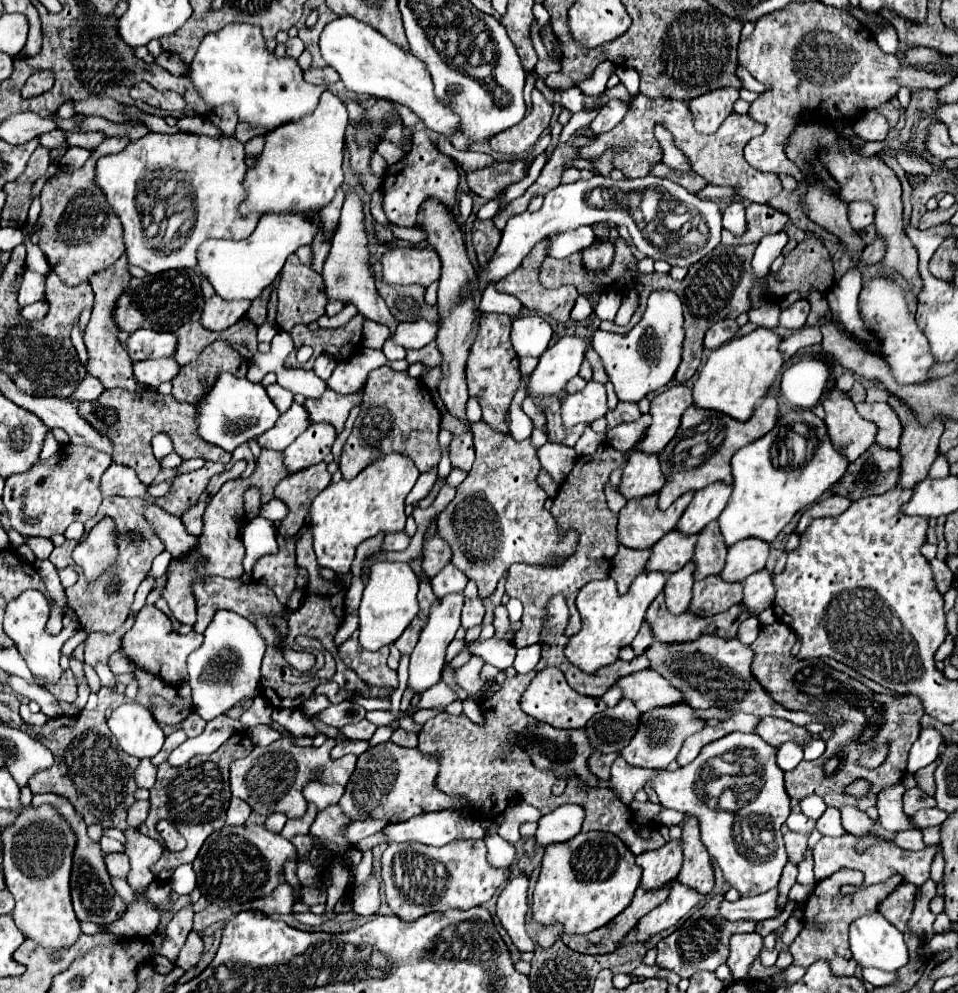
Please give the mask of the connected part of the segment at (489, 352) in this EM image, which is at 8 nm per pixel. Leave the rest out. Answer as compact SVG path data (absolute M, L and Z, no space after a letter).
M481 314L479 318L479 332L471 346L467 358L467 386L469 396L475 396L479 406L483 408L483 422L503 432L509 432L509 426L503 426L503 414L507 414L513 394L519 386L521 372L519 372L519 358L511 346L511 318L505 314Z

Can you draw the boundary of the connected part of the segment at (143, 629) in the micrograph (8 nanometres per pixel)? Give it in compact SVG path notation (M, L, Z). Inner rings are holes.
M143 606L143 610L137 614L135 626L125 634L123 638L123 652L131 658L131 662L137 668L143 668L151 674L155 674L159 680L171 684L171 686L181 686L187 682L187 656L199 648L203 642L203 636L194 630L186 635L177 634L171 628L169 618L157 610L155 606Z

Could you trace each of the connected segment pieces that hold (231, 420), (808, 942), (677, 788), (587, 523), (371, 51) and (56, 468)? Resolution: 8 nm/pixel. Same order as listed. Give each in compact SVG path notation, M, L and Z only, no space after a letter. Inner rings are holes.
M219 374L215 384L199 402L197 408L197 434L209 444L215 444L227 452L233 452L237 446L259 438L263 432L275 426L279 418L279 410L275 410L275 404L269 400L265 388L261 384L253 384L247 378L237 378L233 374Z
M839 870L833 876L817 882L813 894L805 902L805 916L803 916L805 928L799 932L799 936L793 940L793 944L789 948L793 954L795 966L809 968L817 960L827 960L831 964L831 972L835 976L853 976L857 962L851 954L849 938L847 938L847 930L849 930L851 922L857 920L859 916L875 914L879 902L883 898L887 898L903 880L899 876L895 876L895 878L889 878L887 882L869 886L869 890L855 890L853 894L841 892L843 884L861 884L861 882L863 882L863 874L859 874L857 870L855 872L853 870ZM819 924L823 924L825 930L815 930L815 926L819 926Z
M731 732L707 746L701 748L695 762L675 770L675 772L655 772L627 766L627 762L617 756L611 766L611 786L615 796L621 802L631 804L637 790L641 790L647 782L655 788L661 806L679 810L681 814L689 814L699 820L701 842L707 848L709 856L717 860L723 870L725 880L741 892L741 896L757 896L779 884L781 870L787 862L785 842L781 834L781 826L785 824L791 806L789 796L783 784L783 770L775 762L777 748L767 744L757 734ZM727 752L743 752L739 758L739 782L735 784L713 784L715 770L711 766L713 758L721 758Z
M601 444L599 448L597 448L597 452L591 456L591 458L579 458L577 462L575 462L575 466L573 466L573 470L569 472L569 476L565 478L565 482L561 484L561 488L559 488L559 494L553 498L553 506L551 506L551 514L557 518L557 522L559 522L559 526L563 528L563 530L569 530L569 528L573 528L573 530L577 530L579 534L581 534L581 542L579 542L579 546L577 546L577 552L571 556L571 558L567 558L567 562L563 562L561 566L553 566L553 568L539 568L539 566L527 566L527 564L511 564L511 568L509 568L509 578L507 578L507 594L511 596L511 598L517 598L517 600L521 600L523 602L523 618L521 618L521 628L517 630L517 634L515 634L515 638L513 638L513 644L515 644L515 648L525 648L525 646L531 646L531 644L535 644L537 640L539 640L539 632L541 632L541 624L543 624L543 612L545 612L545 606L547 606L547 602L549 602L549 598L553 596L553 594L557 594L557 592L561 592L563 596L565 596L565 600L567 600L567 606L569 606L569 612L571 612L571 618L569 618L569 624L567 624L567 628L565 628L565 636L573 636L575 632L579 632L579 626L581 626L581 618L579 618L579 612L577 612L577 608L575 608L575 598L577 598L577 594L579 594L579 590L583 588L583 584L589 584L591 580L603 580L603 578L607 578L609 576L609 566L611 566L611 560L613 560L613 556L617 554L617 514L613 514L609 508L607 508L607 502L605 502L605 494L603 494L603 486L605 486L605 482L609 480L609 474L615 470L615 468L623 468L625 466L625 462L627 462L627 456L629 456L631 452L627 452L627 454L621 454L619 450L615 450L615 448L611 448L611 446L607 446L607 444Z
M343 16L325 26L319 46L321 46L321 54L325 62L339 72L349 92L369 94L377 100L403 104L411 112L415 112L429 130L443 134L447 138L451 138L453 134L461 130L459 116L451 112L449 106L437 100L433 92L433 82L425 64L419 58L415 58L411 52L405 52L401 46L395 46L393 42L389 42L375 28L351 16Z
M63 446L55 456L43 464L35 464L27 474L17 474L7 478L3 502L9 510L11 528L23 536L51 538L53 534L63 534L73 522L87 522L97 514L101 504L99 480L109 468L111 456L107 452L89 446Z

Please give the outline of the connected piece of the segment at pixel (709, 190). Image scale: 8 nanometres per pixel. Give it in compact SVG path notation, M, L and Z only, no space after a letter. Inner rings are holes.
M708 184L703 190L696 193L696 196L701 199L717 199L717 198L727 198L734 197L736 195L736 189L727 186L717 186Z

